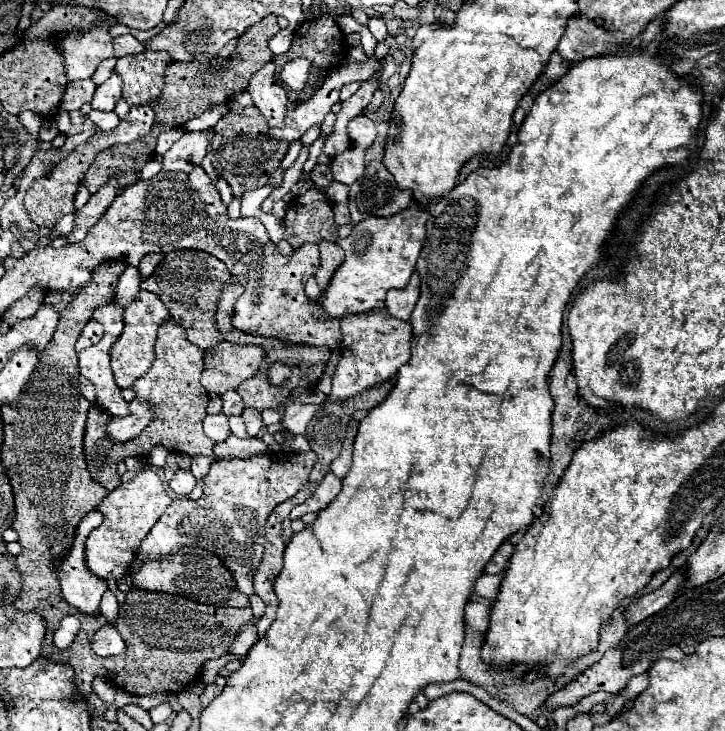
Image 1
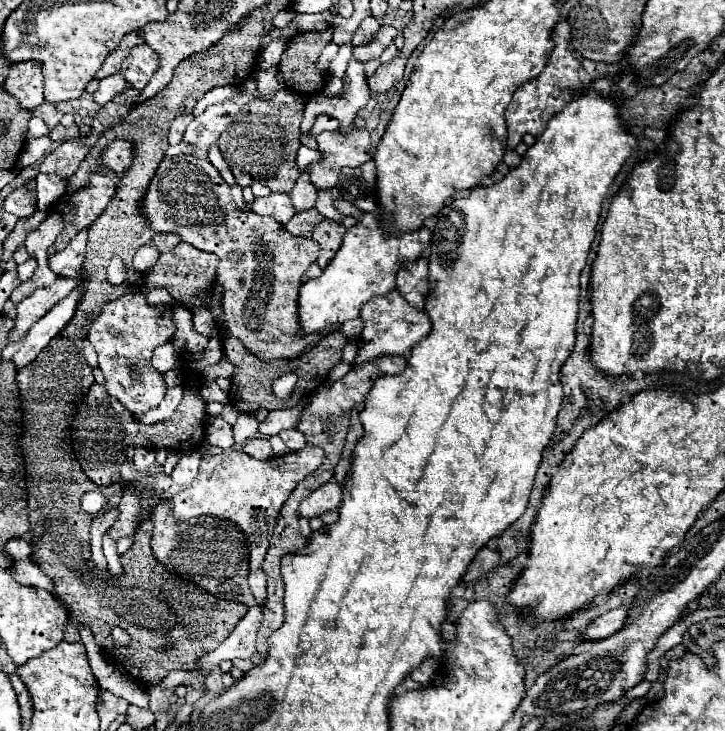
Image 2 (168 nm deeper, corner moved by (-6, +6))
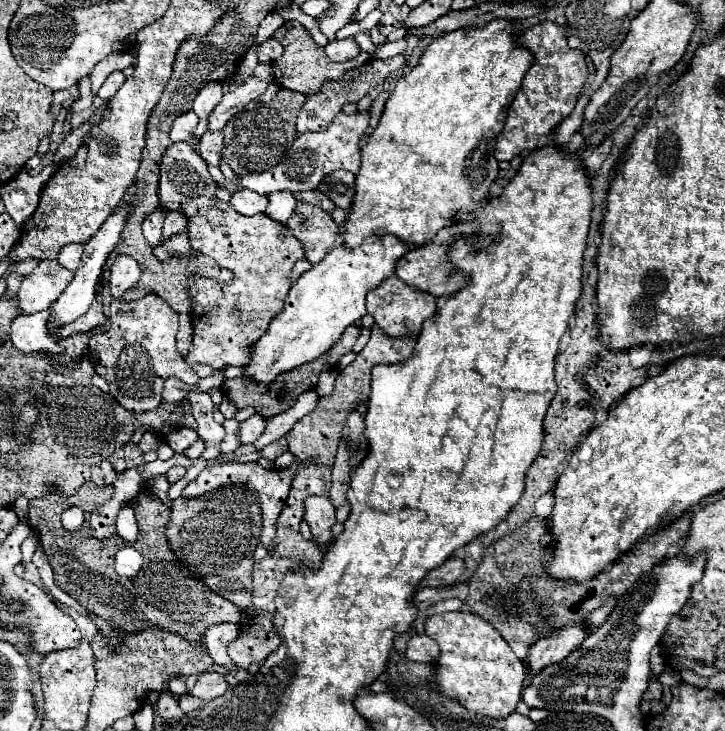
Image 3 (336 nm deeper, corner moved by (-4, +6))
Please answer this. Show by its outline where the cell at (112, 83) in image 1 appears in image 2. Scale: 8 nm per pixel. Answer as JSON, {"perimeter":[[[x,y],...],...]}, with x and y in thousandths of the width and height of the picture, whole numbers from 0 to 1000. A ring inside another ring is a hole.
{"perimeter":[[[154,101],[149,107],[138,109],[138,120],[130,126],[130,137],[141,145],[149,142],[157,131],[163,131],[163,126],[168,126],[174,120],[174,109],[166,101]]]}

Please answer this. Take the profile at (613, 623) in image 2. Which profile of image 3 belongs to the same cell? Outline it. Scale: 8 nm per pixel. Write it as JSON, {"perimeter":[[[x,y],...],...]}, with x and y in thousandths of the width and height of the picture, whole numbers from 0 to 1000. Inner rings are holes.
{"perimeter":[[[794,854],[786,859],[772,859],[772,865],[764,865],[756,873],[745,873],[739,881],[731,884],[728,895],[720,900],[726,919],[737,925],[742,917],[750,917],[756,908],[770,908],[792,886],[797,886],[808,870],[811,865],[800,854]]]}

